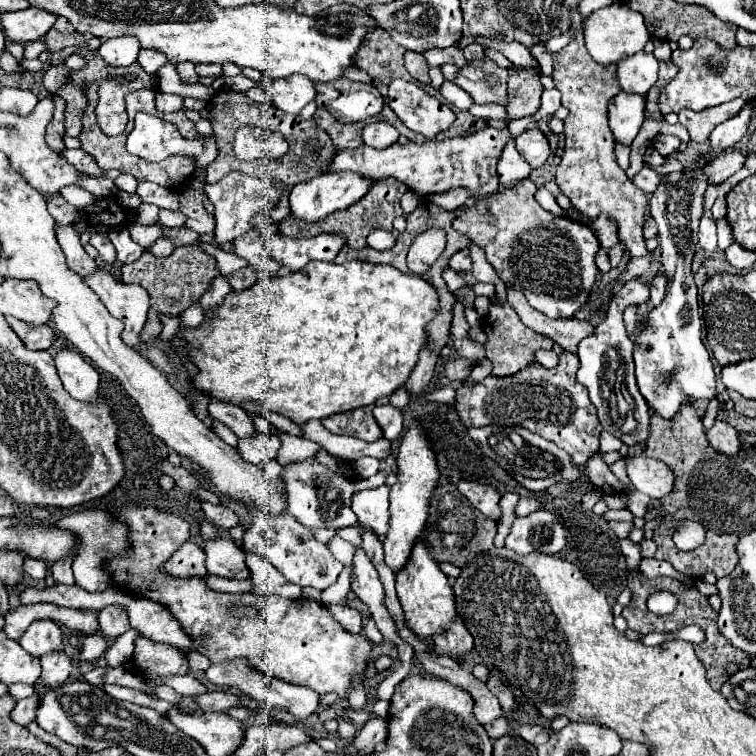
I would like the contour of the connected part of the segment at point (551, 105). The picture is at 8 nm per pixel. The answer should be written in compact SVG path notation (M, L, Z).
M552 88L552 90L546 90L542 94L542 106L540 110L532 116L532 118L526 118L526 122L532 122L532 120L546 120L550 116L554 116L554 112L560 108L560 96L558 96L558 90Z

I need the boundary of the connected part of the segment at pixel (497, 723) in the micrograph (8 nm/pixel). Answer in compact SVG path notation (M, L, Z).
M498 718L492 724L486 724L484 730L490 736L490 740L494 740L494 738L502 738L510 730L510 726L508 726L508 720L506 718Z

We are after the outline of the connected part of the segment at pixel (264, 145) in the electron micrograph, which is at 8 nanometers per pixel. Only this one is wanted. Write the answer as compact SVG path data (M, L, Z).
M238 128L234 138L234 156L240 162L258 160L268 156L276 158L284 154L284 142L278 132L266 132L260 128Z

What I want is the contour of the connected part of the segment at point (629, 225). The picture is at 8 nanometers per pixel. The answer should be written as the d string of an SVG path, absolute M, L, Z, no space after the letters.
M576 8L570 10L570 16L570 30L574 30L576 34L558 54L552 54L552 80L562 94L562 106L570 110L568 118L564 120L566 150L556 170L556 184L562 190L562 194L566 194L570 202L582 212L584 222L590 222L602 212L614 218L618 222L618 236L622 244L626 246L630 256L640 258L648 254L642 238L644 214L648 204L644 192L638 186L634 186L626 178L624 170L618 166L614 156L614 138L608 128L608 102L620 92L616 80L616 66L602 66L590 60L590 54L586 52L582 38L582 16Z

